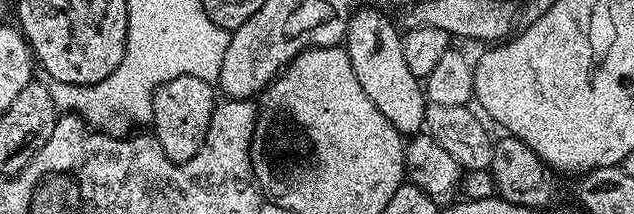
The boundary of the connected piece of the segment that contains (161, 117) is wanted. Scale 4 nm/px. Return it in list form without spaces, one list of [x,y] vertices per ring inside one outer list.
[[[174,77],[157,89],[150,100],[151,130],[156,136],[158,145],[162,145],[162,153],[175,163],[185,163],[202,149],[208,136],[212,114],[218,102],[218,91],[215,86],[202,77]]]

